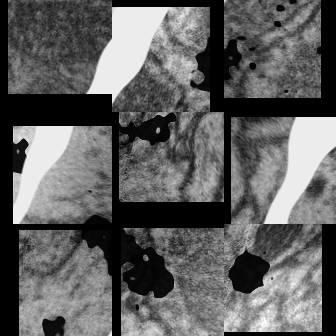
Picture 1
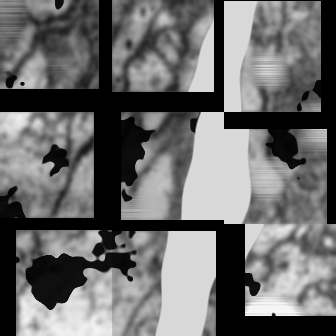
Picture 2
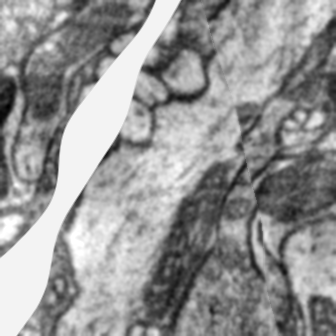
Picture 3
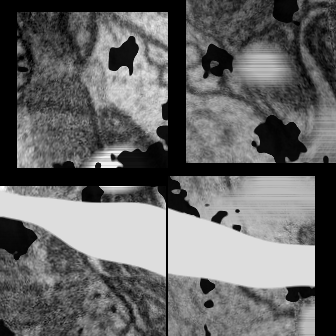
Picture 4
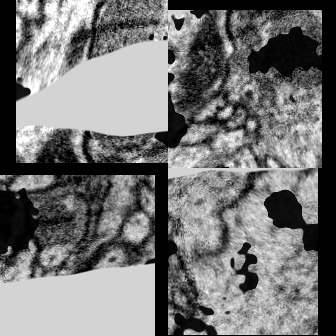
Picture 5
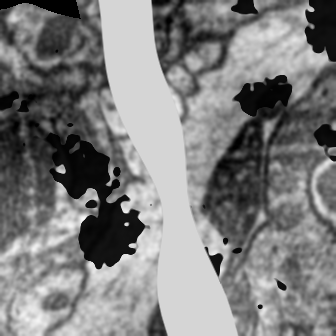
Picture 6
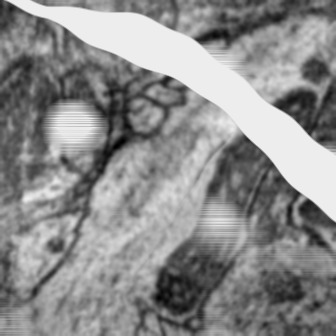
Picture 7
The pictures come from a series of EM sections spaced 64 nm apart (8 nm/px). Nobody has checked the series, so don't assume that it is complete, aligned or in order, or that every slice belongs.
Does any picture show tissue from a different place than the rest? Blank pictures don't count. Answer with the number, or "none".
none

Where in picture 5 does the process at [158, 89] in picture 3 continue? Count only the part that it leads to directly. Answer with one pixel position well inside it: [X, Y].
[30, 6]

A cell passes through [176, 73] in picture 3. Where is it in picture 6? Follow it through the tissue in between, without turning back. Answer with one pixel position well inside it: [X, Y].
[206, 53]

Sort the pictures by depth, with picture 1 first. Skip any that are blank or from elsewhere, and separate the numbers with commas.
1, 2, 5, 4, 7, 6, 3

